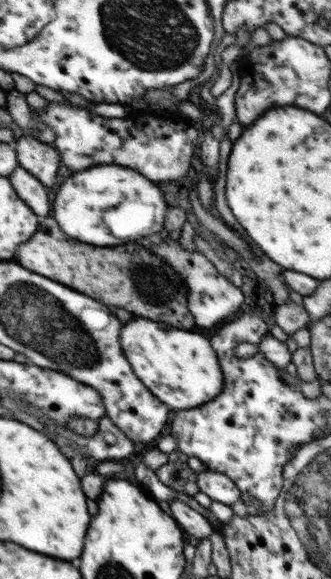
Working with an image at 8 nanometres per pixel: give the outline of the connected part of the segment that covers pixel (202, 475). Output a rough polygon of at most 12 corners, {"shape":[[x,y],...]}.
{"shape":[[200,469],[197,485],[210,499],[232,506],[241,499],[222,472]]}

